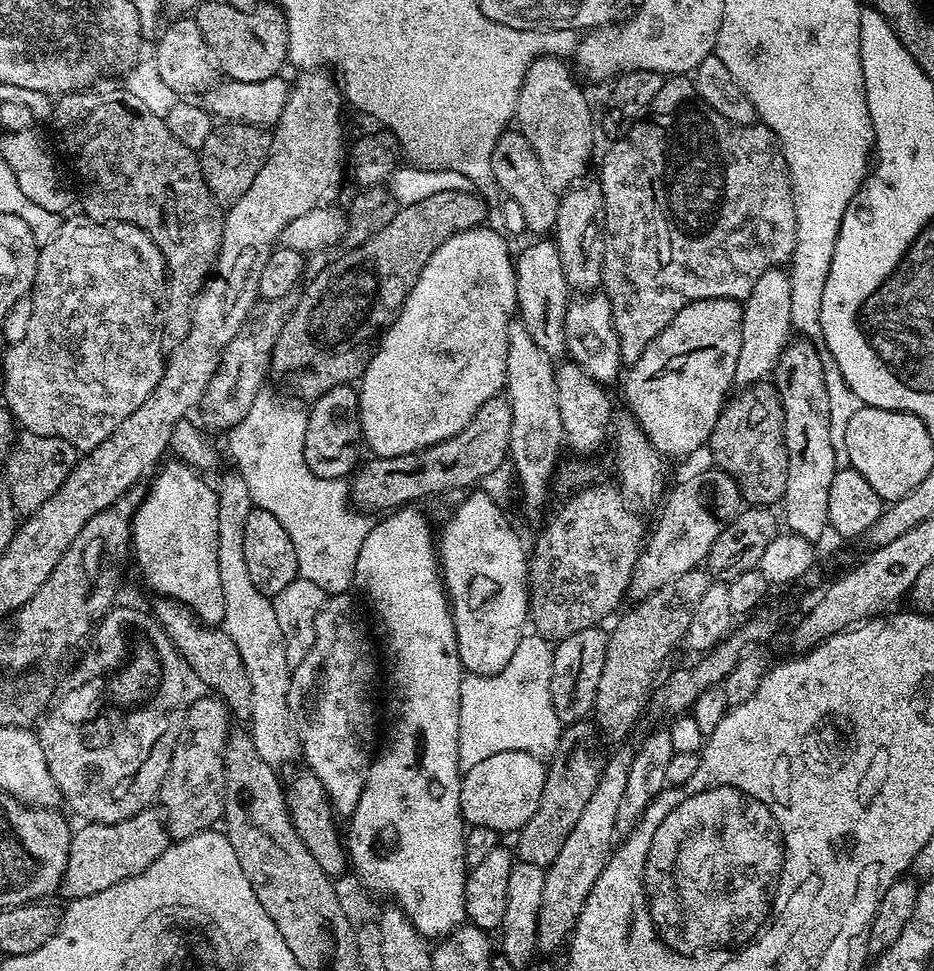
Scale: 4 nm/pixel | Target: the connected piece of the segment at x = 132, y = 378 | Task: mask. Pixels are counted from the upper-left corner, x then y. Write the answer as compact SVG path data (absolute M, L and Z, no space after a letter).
M77 214L73 220L65 219L60 229L53 234L51 240L40 248L40 261L36 271L36 280L32 284L30 293L32 313L30 314L30 327L26 330L26 338L17 344L8 344L8 353L4 356L4 400L3 403L11 410L15 423L21 429L32 432L38 436L56 436L76 448L77 453L83 454L91 448L97 448L150 394L154 394L154 386L164 373L166 348L160 345L162 341L162 305L166 300L166 269L164 256L158 246L138 226L122 224L119 222L97 222L89 220L83 214Z

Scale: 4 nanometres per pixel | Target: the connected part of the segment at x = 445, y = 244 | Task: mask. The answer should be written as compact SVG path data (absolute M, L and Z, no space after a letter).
M477 226L455 232L452 236L447 236L436 247L434 254L430 254L430 262L426 262L426 266L422 266L422 274L418 274L418 282L414 282L414 290L410 290L406 302L400 307L399 314L396 315L395 322L380 337L378 347L372 353L372 361L368 363L367 370L364 371L364 375L358 381L362 440L367 447L369 444L373 448L373 453L376 456L405 456L411 452L420 452L423 448L434 446L451 436L457 436L476 417L482 402L501 395L502 389L505 387L506 354L508 353L510 326L518 316L516 265L513 253L508 253L507 242L509 243L509 241L495 227L493 227L494 229L488 227Z

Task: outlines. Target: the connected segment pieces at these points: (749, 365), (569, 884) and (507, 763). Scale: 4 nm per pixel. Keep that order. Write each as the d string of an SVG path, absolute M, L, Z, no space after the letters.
M777 266L774 268L767 268L762 274L762 278L758 278L758 282L754 286L754 290L748 295L748 299L743 301L742 304L744 313L742 314L742 347L738 350L738 366L736 367L736 384L740 386L751 386L764 381L767 381L769 377L775 373L776 364L780 361L780 355L784 352L784 349L790 342L790 335L793 331L792 319L790 318L790 278L788 277L787 271L783 267Z
M620 746L613 756L609 755L604 761L604 769L598 778L598 786L594 786L594 794L590 802L582 810L574 830L566 837L566 843L558 858L550 867L544 869L542 882L542 906L538 906L538 938L536 947L541 953L556 952L565 945L571 937L576 919L594 886L598 882L598 874L608 864L608 857L614 851L612 836L617 835L616 819L618 806L622 802L622 794L626 794L626 781L630 778L633 749Z
M503 752L490 754L486 762L478 762L469 772L463 773L460 782L460 809L469 825L481 824L501 834L519 833L542 798L546 764L541 757L530 752Z

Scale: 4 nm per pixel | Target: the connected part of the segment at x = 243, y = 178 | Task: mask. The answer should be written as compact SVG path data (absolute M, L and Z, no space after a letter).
M224 122L213 127L210 138L206 138L206 142L198 149L198 159L206 186L212 191L212 197L216 201L221 205L231 206L236 203L238 198L242 198L242 194L246 194L246 190L250 190L250 182L254 182L254 178L258 178L258 170L262 170L262 166L266 162L269 143L269 133L265 129L255 128L253 124Z

